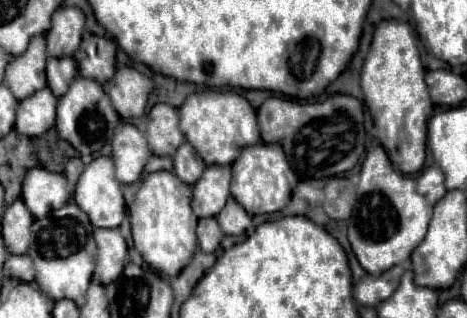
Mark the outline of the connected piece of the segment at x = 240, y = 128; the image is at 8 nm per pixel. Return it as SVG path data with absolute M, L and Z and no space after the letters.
M204 91L186 97L180 113L180 131L188 143L204 159L206 165L230 165L242 151L242 147L256 145L260 141L260 129L254 107L238 93L232 91Z

